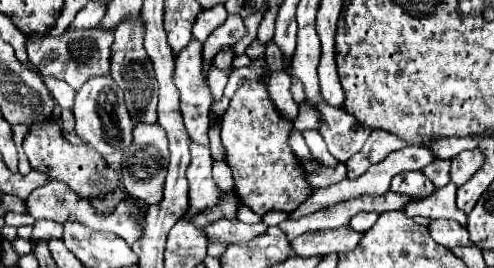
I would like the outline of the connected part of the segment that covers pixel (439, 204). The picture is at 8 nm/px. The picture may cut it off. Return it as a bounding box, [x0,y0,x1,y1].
[404,183,466,225]

